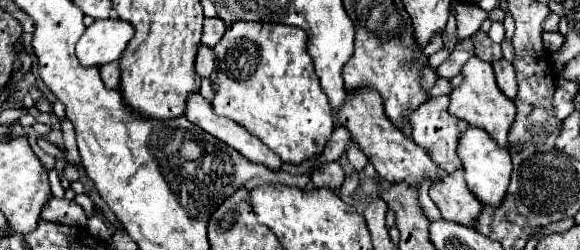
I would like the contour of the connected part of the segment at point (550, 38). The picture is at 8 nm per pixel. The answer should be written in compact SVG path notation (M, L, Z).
M545 32L545 34L543 34L543 42L545 42L547 50L557 52L557 50L563 46L563 36L561 36L559 32Z

